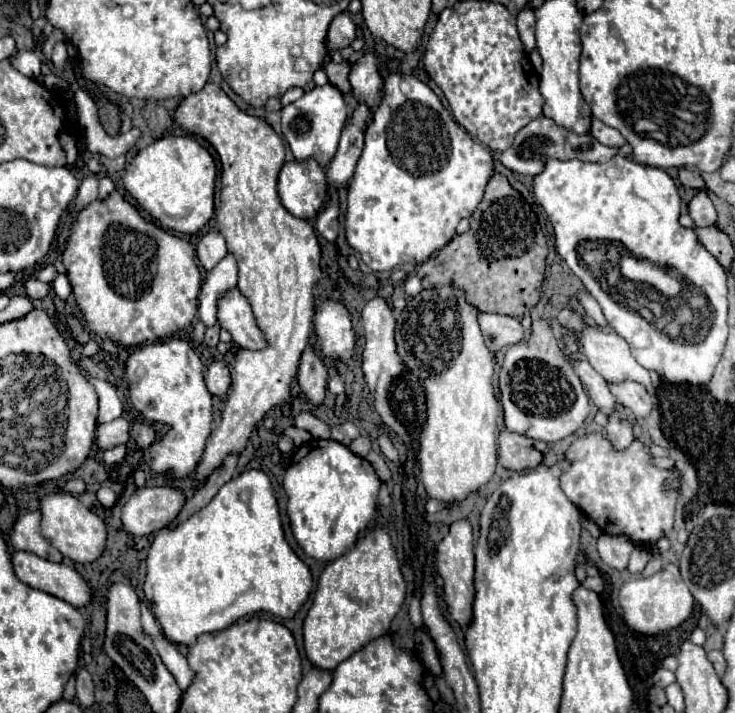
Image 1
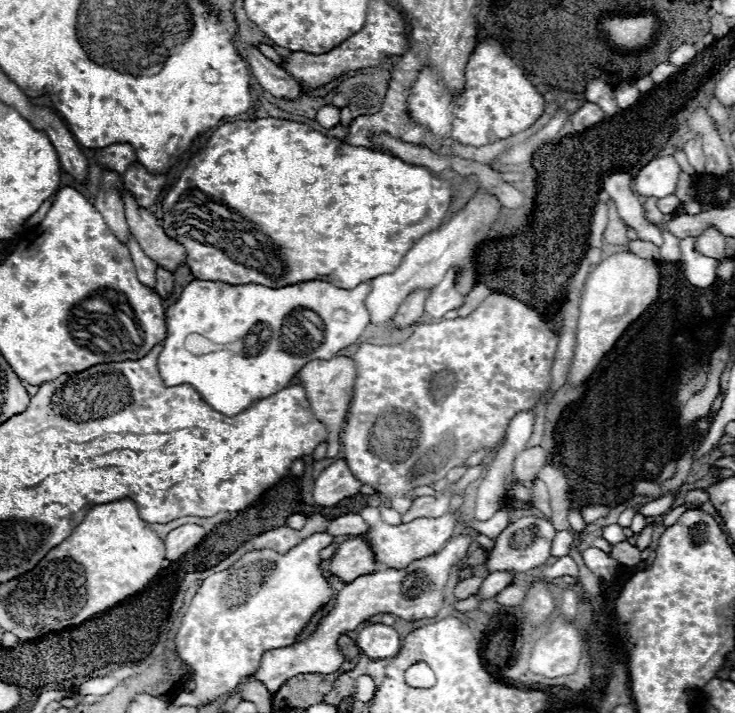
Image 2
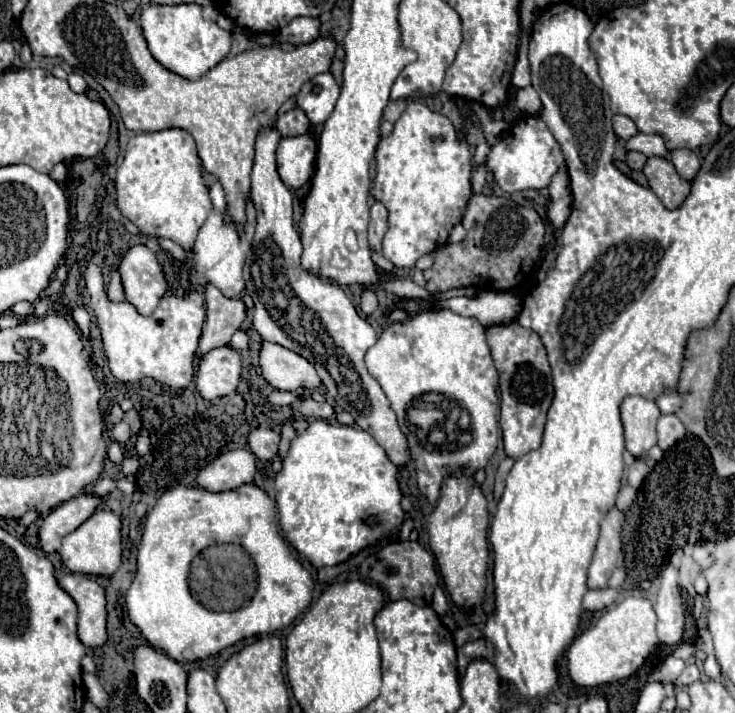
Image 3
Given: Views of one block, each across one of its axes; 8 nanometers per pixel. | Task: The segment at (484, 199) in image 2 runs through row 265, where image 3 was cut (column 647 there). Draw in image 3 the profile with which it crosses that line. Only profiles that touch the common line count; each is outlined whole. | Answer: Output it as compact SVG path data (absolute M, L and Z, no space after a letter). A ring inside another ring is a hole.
M628 396L622 406L622 424L624 424L624 436L626 436L626 450L636 458L644 460L648 466L654 462L650 460L648 452L652 446L656 446L656 422L660 418L660 410L656 408L656 402L646 400L642 396Z

